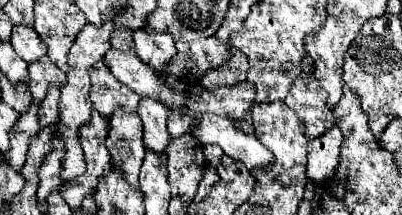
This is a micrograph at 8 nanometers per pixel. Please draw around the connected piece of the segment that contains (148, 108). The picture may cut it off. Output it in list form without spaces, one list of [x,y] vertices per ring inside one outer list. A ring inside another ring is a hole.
[[[143,97],[137,107],[137,115],[143,121],[143,143],[145,149],[153,153],[165,153],[171,137],[167,133],[167,115],[165,105],[161,101],[153,101]]]

